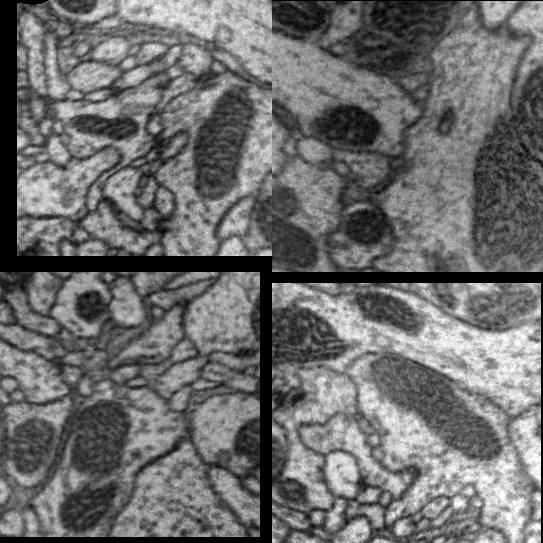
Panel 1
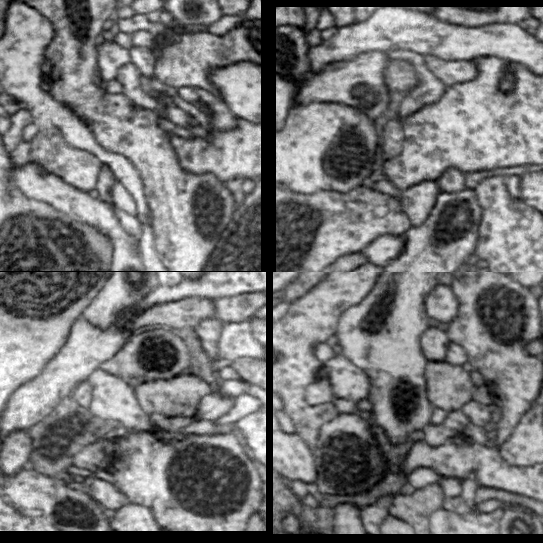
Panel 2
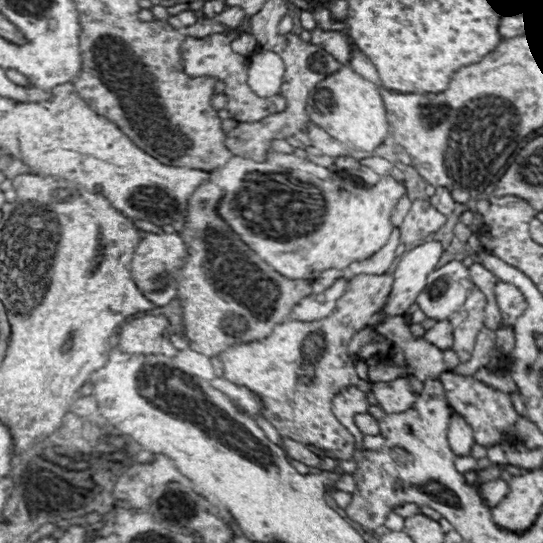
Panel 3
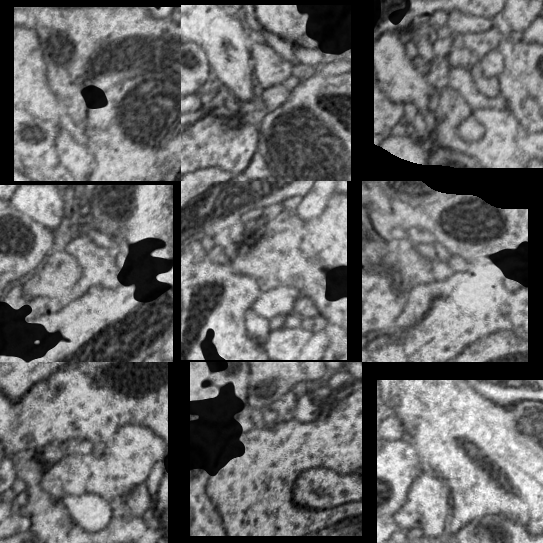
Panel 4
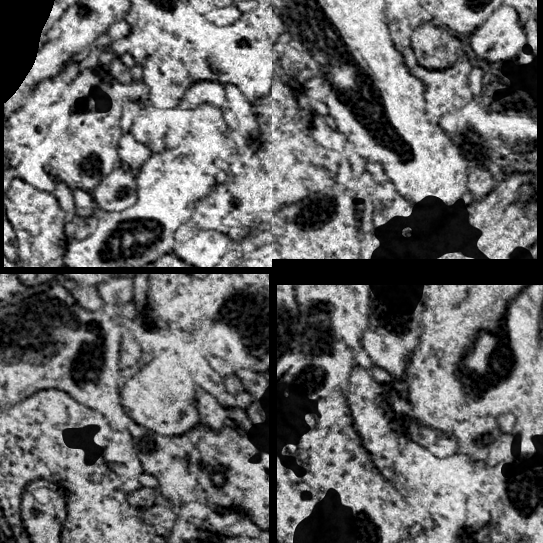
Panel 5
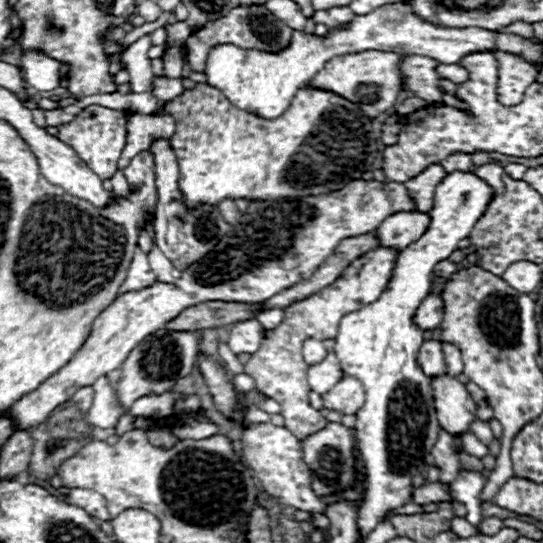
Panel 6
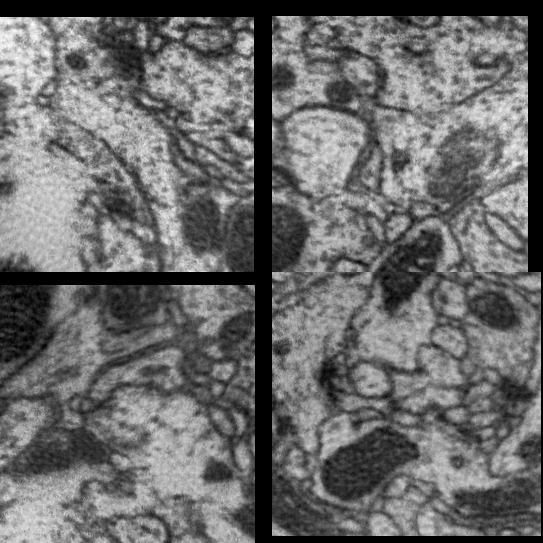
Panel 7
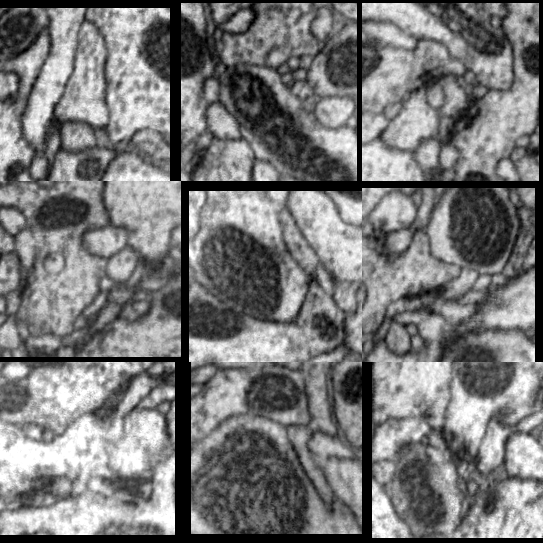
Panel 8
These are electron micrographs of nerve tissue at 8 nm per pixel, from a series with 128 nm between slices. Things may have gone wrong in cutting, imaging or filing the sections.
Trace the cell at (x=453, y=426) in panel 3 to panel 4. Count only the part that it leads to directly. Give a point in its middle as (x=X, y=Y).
(x=458, y=22)

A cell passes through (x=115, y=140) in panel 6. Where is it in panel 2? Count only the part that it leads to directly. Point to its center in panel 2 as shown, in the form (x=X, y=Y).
(x=78, y=168)

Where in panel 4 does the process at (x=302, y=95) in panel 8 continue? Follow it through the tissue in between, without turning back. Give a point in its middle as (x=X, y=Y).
(x=189, y=103)

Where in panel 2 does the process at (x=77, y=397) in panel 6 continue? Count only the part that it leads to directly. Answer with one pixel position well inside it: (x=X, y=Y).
(x=83, y=394)

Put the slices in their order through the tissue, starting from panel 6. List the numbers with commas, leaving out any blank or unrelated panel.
6, 2, 8, 7, 5, 4, 3, 1

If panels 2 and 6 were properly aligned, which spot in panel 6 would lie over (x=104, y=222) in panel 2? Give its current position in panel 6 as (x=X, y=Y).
(x=118, y=218)

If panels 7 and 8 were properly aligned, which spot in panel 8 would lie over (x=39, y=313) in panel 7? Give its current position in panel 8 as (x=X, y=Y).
(x=265, y=471)

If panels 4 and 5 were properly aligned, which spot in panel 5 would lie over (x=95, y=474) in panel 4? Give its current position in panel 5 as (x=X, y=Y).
(x=256, y=475)

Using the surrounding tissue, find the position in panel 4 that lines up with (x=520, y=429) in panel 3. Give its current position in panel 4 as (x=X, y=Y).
(x=440, y=82)

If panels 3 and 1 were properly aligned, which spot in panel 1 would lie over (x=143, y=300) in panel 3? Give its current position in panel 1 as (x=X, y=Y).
(x=378, y=203)

